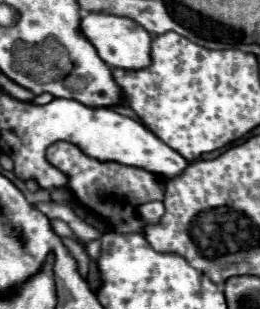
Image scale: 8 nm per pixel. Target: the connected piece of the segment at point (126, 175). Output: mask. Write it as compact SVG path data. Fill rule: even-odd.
M58 141L48 147L46 159L68 177L68 189L78 197L82 205L104 217L118 233L144 233L144 225L138 217L138 207L150 201L162 201L166 191L165 180L154 173L134 173L134 167L98 161L80 151L74 143Z

